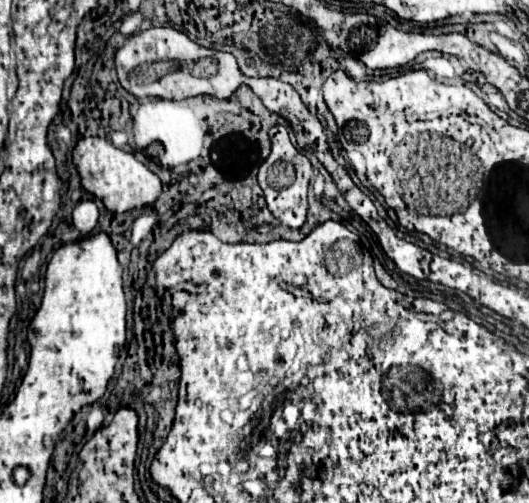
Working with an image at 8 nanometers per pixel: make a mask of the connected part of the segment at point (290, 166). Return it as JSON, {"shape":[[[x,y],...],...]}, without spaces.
{"shape":[[[286,126],[270,128],[270,140],[272,140],[272,152],[258,170],[258,184],[264,192],[264,200],[272,216],[278,218],[288,228],[300,228],[306,222],[306,212],[308,212],[306,192],[308,192],[308,182],[312,178],[312,164],[302,152],[294,148]]]}

